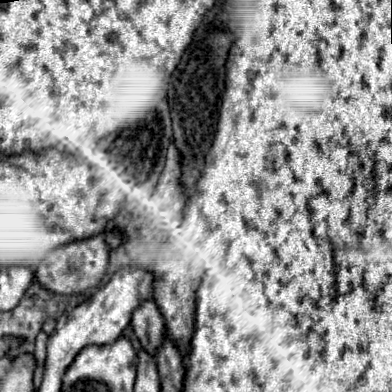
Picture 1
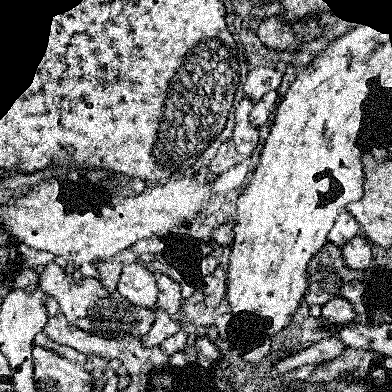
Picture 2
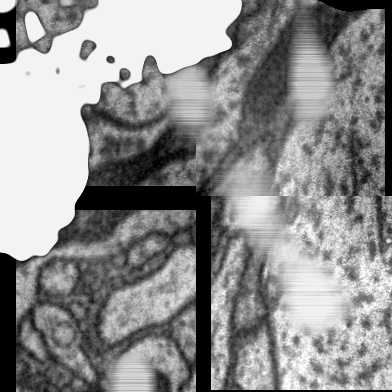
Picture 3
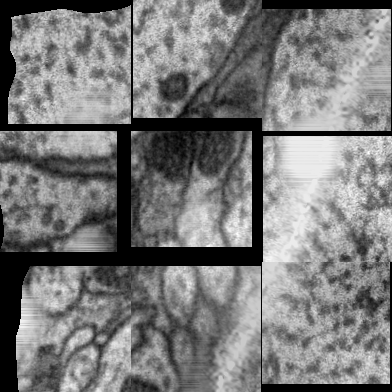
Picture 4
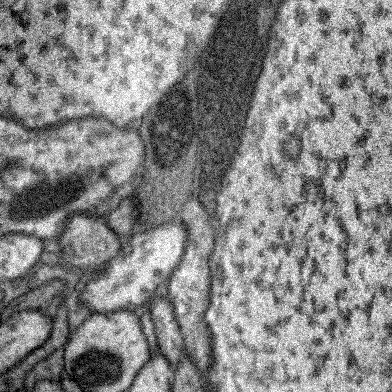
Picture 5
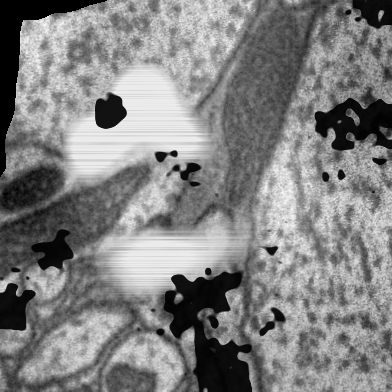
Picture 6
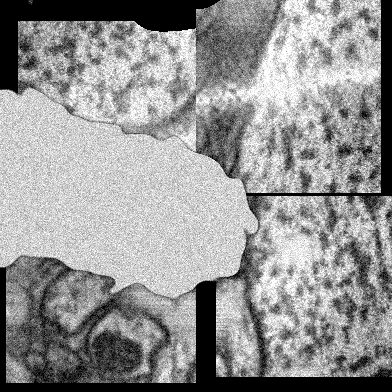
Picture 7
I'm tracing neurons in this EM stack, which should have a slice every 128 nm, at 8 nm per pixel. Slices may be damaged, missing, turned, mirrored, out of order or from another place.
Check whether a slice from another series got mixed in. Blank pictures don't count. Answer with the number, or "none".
2

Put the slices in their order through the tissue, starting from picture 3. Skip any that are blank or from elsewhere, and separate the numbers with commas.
3, 7, 6, 5, 1, 4

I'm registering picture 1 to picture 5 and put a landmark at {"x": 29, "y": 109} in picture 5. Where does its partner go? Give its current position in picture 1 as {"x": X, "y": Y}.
{"x": 19, "y": 138}

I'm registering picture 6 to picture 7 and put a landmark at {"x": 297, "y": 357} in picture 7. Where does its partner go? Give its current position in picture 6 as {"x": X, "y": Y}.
{"x": 301, "y": 388}

